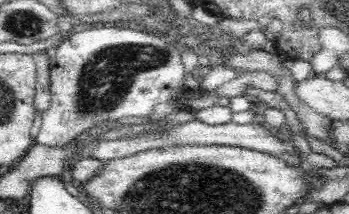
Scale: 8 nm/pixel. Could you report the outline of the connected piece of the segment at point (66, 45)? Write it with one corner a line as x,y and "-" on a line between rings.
101,25
92,27
88,26
86,30
72,35
70,39
62,41
60,45
57,45
56,51
50,51
50,65
49,65
49,90
50,90
50,103
49,108
43,113
42,124
38,135
32,140
34,147
44,147
45,149
60,149
70,145
73,141
79,139
81,136
88,134
92,131
101,128
105,124
108,124
108,119
111,121
117,120
139,120
147,118
153,111
154,106
163,105
171,99
171,94
175,87
177,87
184,78
184,69
181,62
181,49
172,40
166,39
161,36
149,34
142,31
136,31
133,29
120,29
113,25

